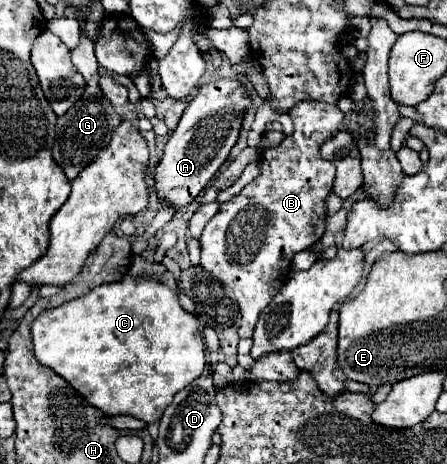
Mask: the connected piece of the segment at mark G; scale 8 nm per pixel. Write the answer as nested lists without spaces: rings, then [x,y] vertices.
[[[80,38],[80,46],[74,48],[74,52],[72,52],[72,64],[84,76],[86,88],[84,88],[84,94],[78,100],[78,104],[74,104],[74,108],[70,108],[66,114],[62,114],[58,118],[56,140],[54,140],[54,146],[52,146],[52,158],[64,170],[68,180],[74,180],[78,176],[78,172],[84,170],[96,158],[100,148],[104,148],[110,142],[110,136],[112,136],[114,128],[120,124],[118,112],[102,96],[102,92],[98,88],[98,62],[96,62],[96,56],[94,56],[94,42],[90,42],[86,38]]]

